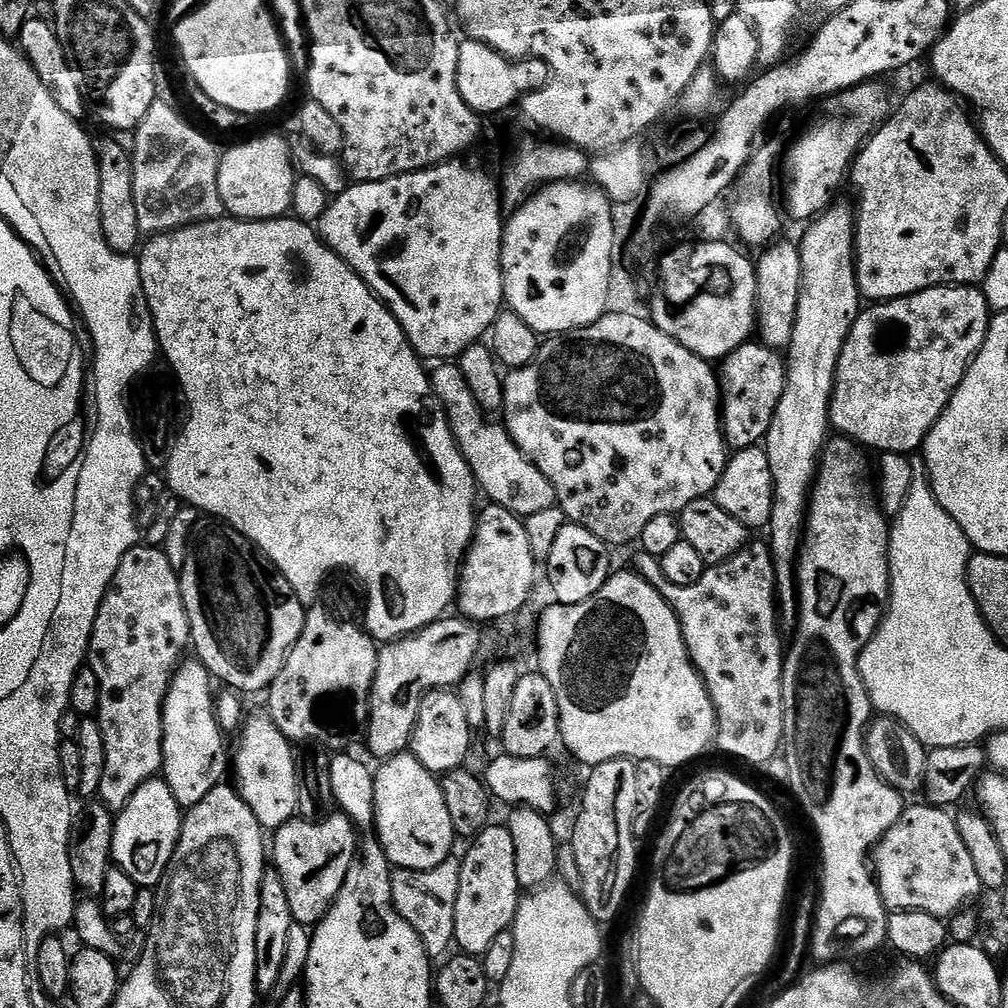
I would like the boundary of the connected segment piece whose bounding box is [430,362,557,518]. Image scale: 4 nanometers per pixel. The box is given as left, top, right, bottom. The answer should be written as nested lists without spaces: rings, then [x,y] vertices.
[[[440,362],[433,368],[436,369],[430,372],[432,393],[444,407],[450,430],[474,474],[479,491],[483,495],[485,492],[491,503],[521,518],[557,507],[554,486],[544,477],[542,470],[538,470],[538,466],[518,450],[503,423],[496,421],[495,424],[492,421],[495,419],[480,411],[478,402],[474,402],[474,396],[470,394],[470,386],[466,386],[466,378],[462,378],[459,363]]]

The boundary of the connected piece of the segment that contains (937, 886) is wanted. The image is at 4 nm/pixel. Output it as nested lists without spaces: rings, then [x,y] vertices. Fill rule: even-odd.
[[[919,802],[905,807],[904,813],[886,830],[874,849],[874,879],[889,912],[925,912],[951,918],[982,892],[970,850],[958,834],[951,811]]]

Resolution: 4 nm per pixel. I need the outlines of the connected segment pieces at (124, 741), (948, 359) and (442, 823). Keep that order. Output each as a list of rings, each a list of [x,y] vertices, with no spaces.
[[[137,546],[129,550],[122,558],[122,562],[118,566],[118,570],[102,598],[102,606],[98,610],[98,618],[94,618],[94,630],[88,643],[88,655],[86,657],[87,667],[92,668],[95,677],[98,678],[98,690],[100,691],[98,719],[102,730],[102,742],[106,742],[106,770],[102,770],[102,786],[100,787],[98,800],[99,803],[106,805],[113,814],[118,814],[124,809],[126,802],[130,802],[130,798],[134,798],[134,792],[140,786],[148,780],[161,775],[164,766],[164,703],[166,702],[166,694],[172,681],[172,675],[175,674],[176,669],[180,667],[185,659],[184,647],[186,649],[189,647],[191,639],[192,631],[190,630],[190,622],[182,602],[180,574],[177,565],[172,564],[170,558],[166,558],[164,549],[160,546],[156,546],[156,548]]]
[[[940,285],[934,288],[927,288],[924,291],[916,292],[914,295],[903,296],[897,300],[886,300],[873,303],[865,307],[848,335],[848,342],[844,345],[842,354],[838,358],[836,367],[836,381],[832,386],[832,401],[828,411],[828,419],[831,427],[836,428],[841,437],[847,438],[861,449],[869,450],[873,448],[876,454],[881,452],[902,452],[912,454],[912,451],[919,449],[928,437],[928,431],[938,422],[938,418],[944,413],[944,407],[948,405],[948,400],[956,392],[956,387],[962,382],[962,378],[968,372],[968,365],[980,351],[984,344],[984,339],[988,333],[990,323],[990,309],[983,291],[976,286],[967,285]]]
[[[411,751],[400,752],[383,761],[375,769],[374,821],[375,839],[380,841],[386,858],[396,868],[411,871],[430,871],[453,855],[452,840],[457,839],[450,813],[446,810],[446,798],[442,798],[440,780],[412,756]]]

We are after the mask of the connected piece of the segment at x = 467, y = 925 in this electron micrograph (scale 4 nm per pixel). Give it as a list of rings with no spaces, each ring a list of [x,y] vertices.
[[[489,823],[467,848],[468,853],[463,854],[460,861],[454,944],[461,953],[480,958],[486,950],[490,950],[490,942],[494,942],[498,934],[511,929],[522,899],[522,889],[514,866],[514,838],[510,838],[510,830],[503,823]]]

